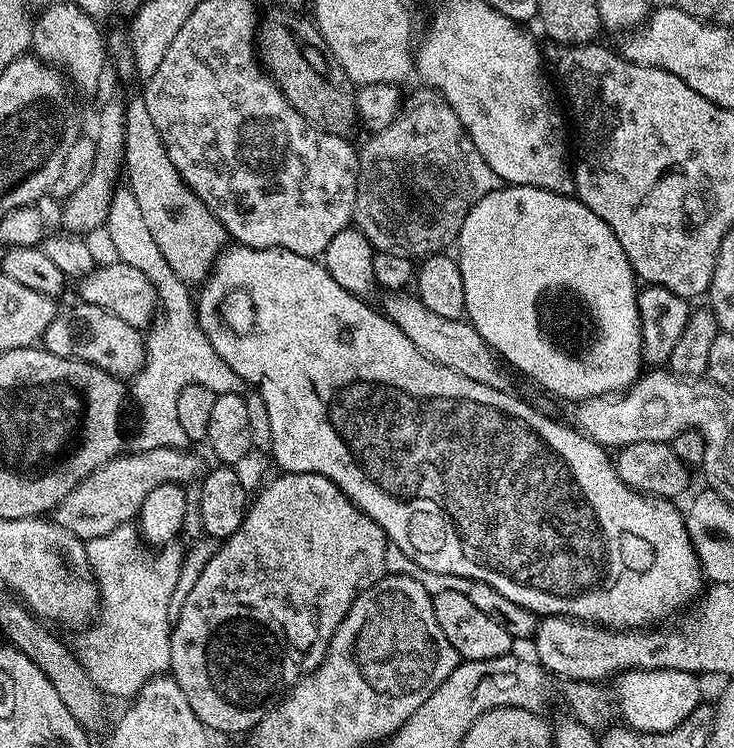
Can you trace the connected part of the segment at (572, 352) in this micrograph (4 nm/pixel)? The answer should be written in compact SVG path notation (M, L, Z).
M521 184L501 186L486 195L462 222L458 241L458 263L462 270L462 286L466 286L466 316L476 327L478 334L488 343L488 347L501 361L513 364L524 376L529 376L536 384L541 384L548 392L561 396L564 400L579 402L597 396L622 392L631 388L642 375L642 334L640 333L640 311L636 305L638 295L638 277L633 272L618 238L614 238L614 230L576 199L575 195L563 196L550 190L531 188Z

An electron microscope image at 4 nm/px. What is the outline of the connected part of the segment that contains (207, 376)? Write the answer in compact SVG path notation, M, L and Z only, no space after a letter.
M120 186L112 194L111 206L105 220L105 234L118 254L117 259L141 270L152 281L156 291L159 314L145 333L144 364L133 377L134 400L140 410L140 428L134 436L133 449L145 452L150 449L184 448L189 445L186 434L179 425L177 404L182 388L190 385L209 387L222 393L243 395L248 385L235 374L225 359L219 357L213 344L201 330L195 312L189 285L168 266L160 248L149 231L138 202L127 186Z

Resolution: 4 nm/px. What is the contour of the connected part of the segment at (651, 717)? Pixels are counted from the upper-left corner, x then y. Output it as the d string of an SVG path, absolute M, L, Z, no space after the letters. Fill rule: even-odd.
M632 668L615 677L614 700L623 723L635 732L674 730L702 703L699 675L682 670L646 670Z

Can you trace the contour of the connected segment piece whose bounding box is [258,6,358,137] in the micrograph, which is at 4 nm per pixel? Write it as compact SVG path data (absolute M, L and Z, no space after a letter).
M273 6L265 16L263 13L259 17L258 60L265 73L271 76L302 118L323 132L347 137L348 131L358 124L352 79L325 55L319 43L311 44L308 40L316 43L320 40L320 32L311 19L303 20L293 9Z

